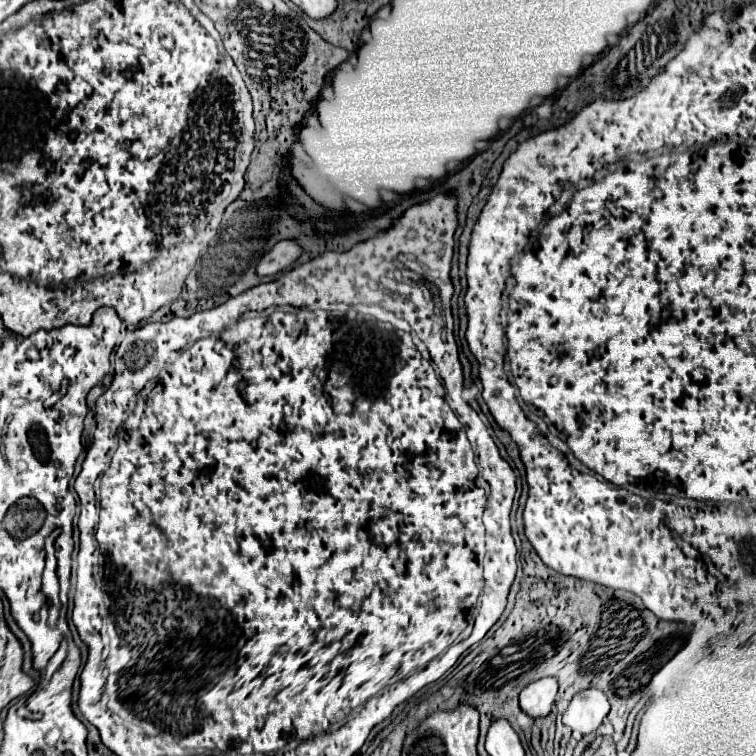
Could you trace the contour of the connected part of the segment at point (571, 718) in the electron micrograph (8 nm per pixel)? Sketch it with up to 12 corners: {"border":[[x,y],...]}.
{"border":[[588,688],[570,700],[562,722],[590,734],[604,722],[608,698]]}

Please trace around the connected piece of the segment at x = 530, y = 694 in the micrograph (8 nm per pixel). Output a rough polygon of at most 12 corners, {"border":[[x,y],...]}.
{"border":[[536,680],[520,692],[520,708],[530,718],[548,716],[558,682]]}

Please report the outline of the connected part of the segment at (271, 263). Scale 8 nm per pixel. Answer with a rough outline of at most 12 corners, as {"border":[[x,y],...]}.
{"border":[[296,240],[278,242],[258,262],[260,276],[272,276],[302,254]]}

